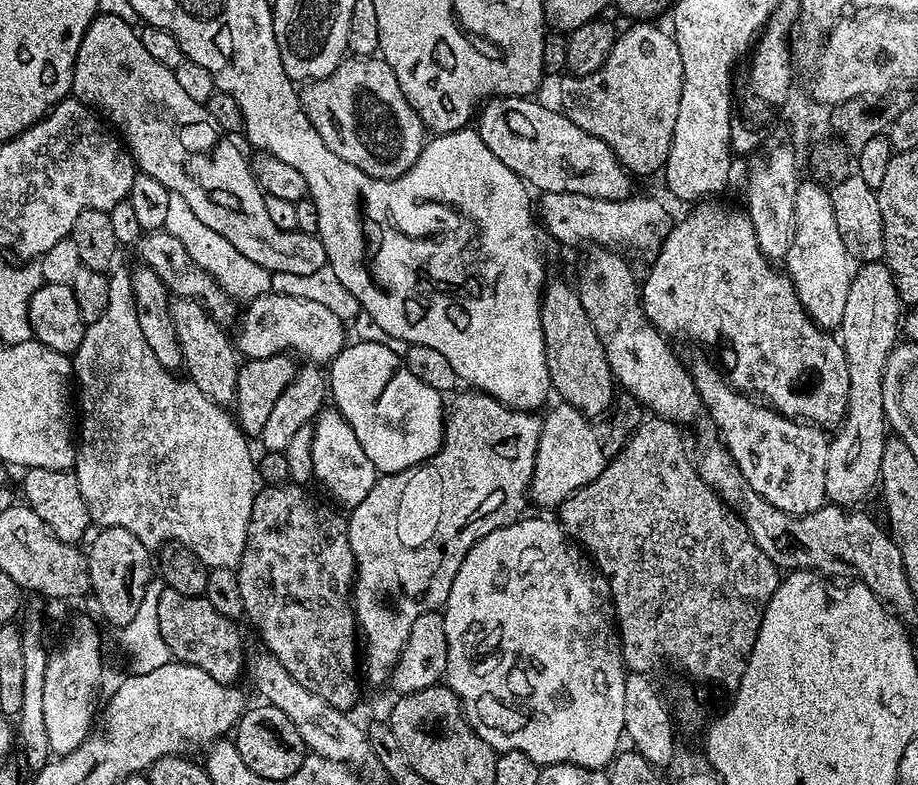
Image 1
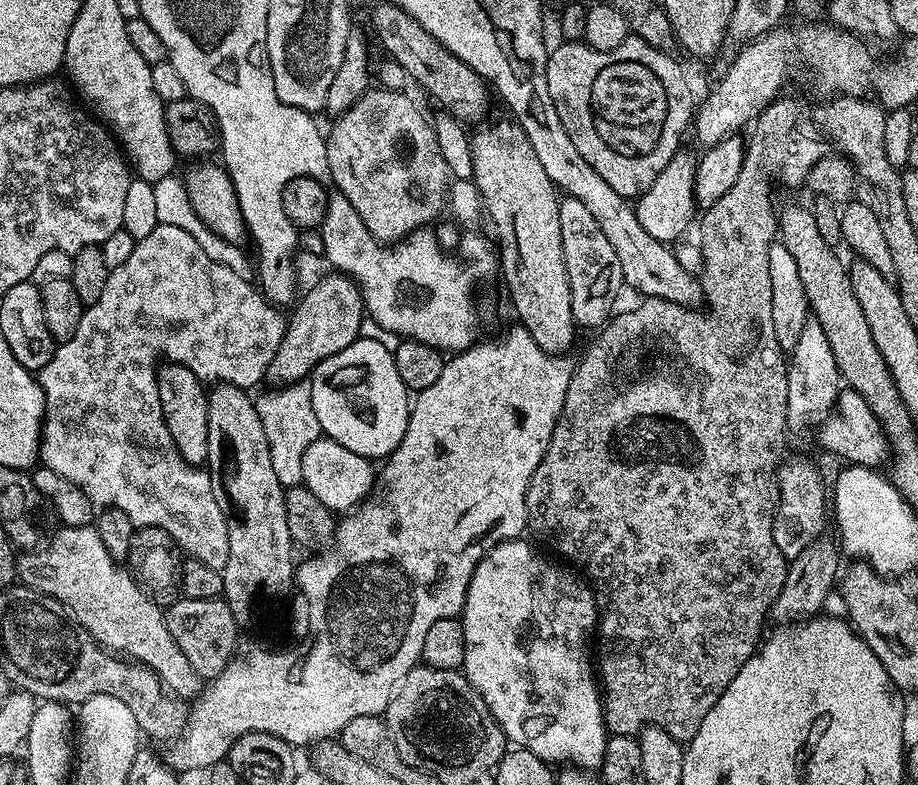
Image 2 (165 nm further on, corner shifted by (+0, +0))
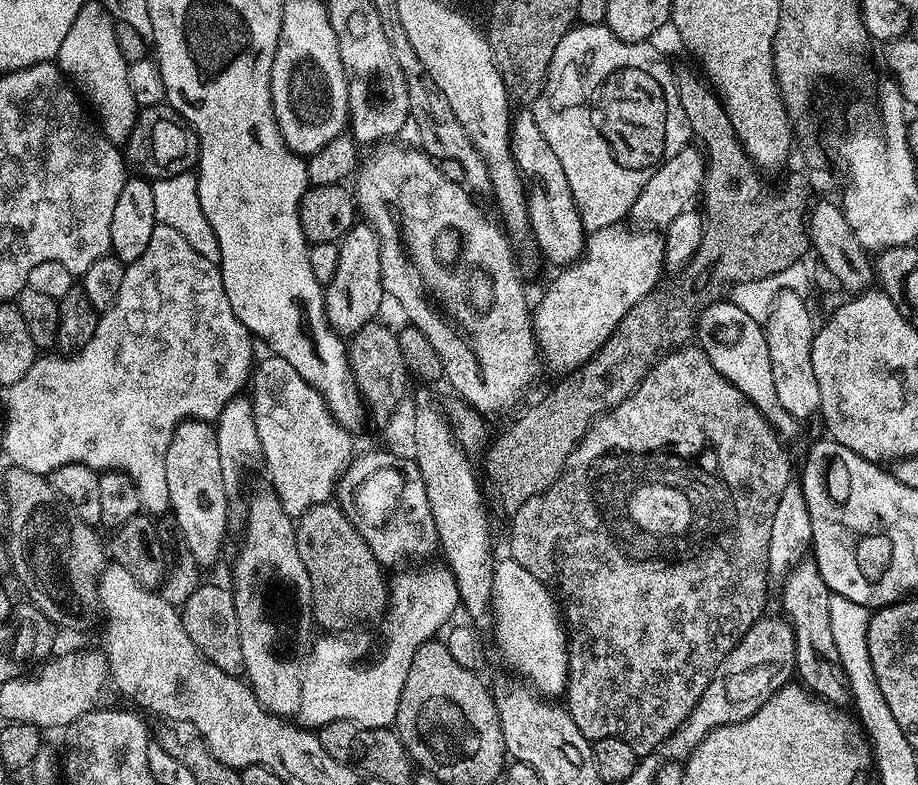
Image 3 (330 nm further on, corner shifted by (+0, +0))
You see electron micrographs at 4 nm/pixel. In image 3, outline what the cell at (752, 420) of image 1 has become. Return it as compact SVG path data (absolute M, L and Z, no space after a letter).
M805 558L792 567L792 571L783 577L784 612L789 624L794 630L794 654L796 655L796 671L799 683L807 688L813 696L818 696L828 704L837 706L847 705L852 699L852 688L848 685L848 675L842 666L842 658L838 658L838 646L834 646L834 634L830 630L830 598L826 582L822 582L822 574L815 560Z

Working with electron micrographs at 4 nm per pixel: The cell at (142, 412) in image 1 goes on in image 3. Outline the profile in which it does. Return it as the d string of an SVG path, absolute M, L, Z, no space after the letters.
M157 223L154 234L150 234L150 246L146 246L146 254L142 254L142 258L138 258L133 264L125 267L122 287L118 289L118 298L114 306L110 306L102 313L98 326L94 330L94 338L90 338L90 342L86 342L86 346L82 346L79 352L71 358L65 358L60 354L41 355L30 366L30 370L26 370L26 378L7 385L8 417L4 420L4 452L12 459L11 463L15 467L30 470L39 476L47 476L58 466L67 464L85 464L97 470L124 472L135 482L145 513L167 513L170 505L166 490L166 450L170 446L174 430L183 420L189 419L190 410L196 408L198 404L196 388L234 386L238 389L234 390L236 396L245 391L254 371L252 344L254 345L252 333L246 330L246 326L242 326L242 322L238 322L230 306L230 298L226 298L226 290L222 286L222 274L217 261L207 260L202 257L202 254L198 254L198 250L194 250L194 246L190 246L190 242L186 242L186 238L178 234L178 230L170 230L170 226Z

